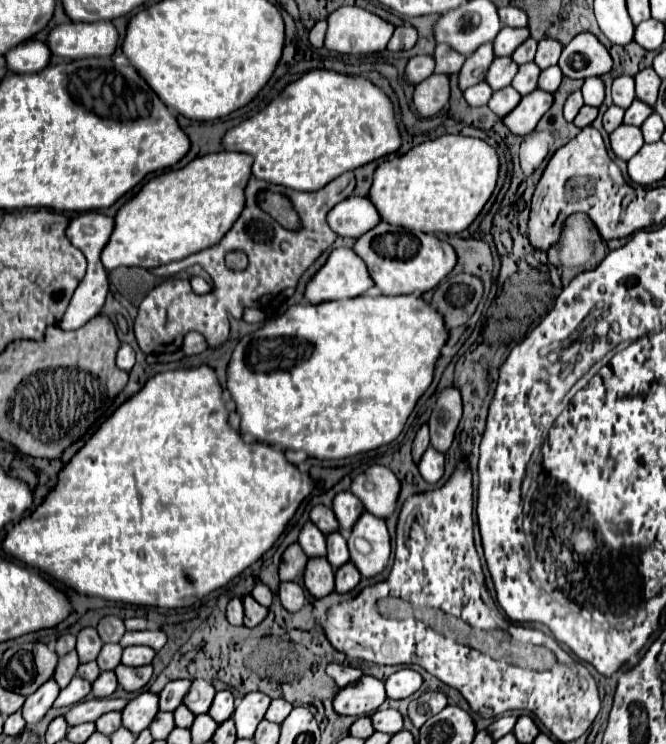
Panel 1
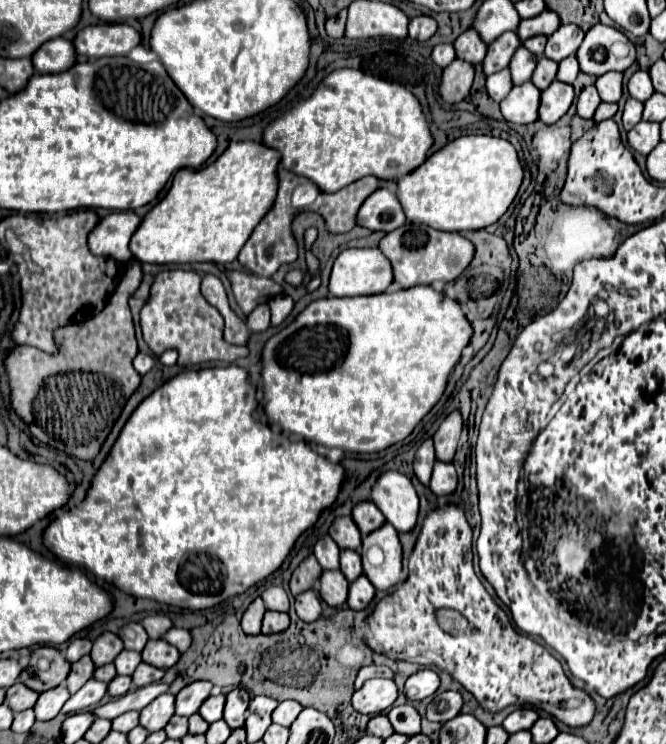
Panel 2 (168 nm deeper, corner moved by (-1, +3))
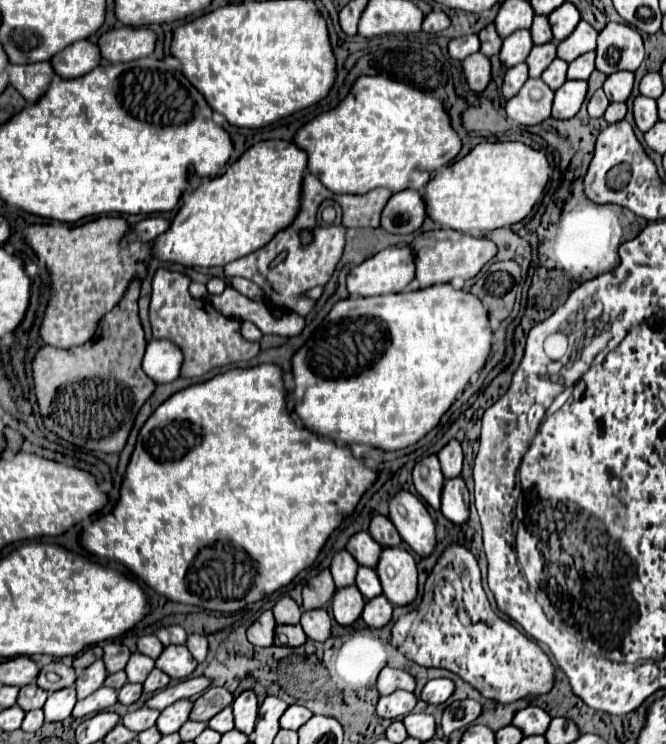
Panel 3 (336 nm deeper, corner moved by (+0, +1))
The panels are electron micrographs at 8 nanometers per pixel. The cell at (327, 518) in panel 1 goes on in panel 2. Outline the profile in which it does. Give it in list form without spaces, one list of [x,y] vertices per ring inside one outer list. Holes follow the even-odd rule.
[[[342,516],[342,518],[336,518],[334,524],[330,526],[330,532],[332,540],[342,548],[342,550],[360,550],[360,530],[358,526],[354,524],[354,520],[348,516]]]

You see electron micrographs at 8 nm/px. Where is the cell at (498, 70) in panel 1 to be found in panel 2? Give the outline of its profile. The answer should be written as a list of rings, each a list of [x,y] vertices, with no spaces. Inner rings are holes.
[[[520,46],[516,50],[516,54],[512,56],[512,62],[510,62],[514,84],[522,84],[522,82],[530,80],[532,74],[534,74],[536,64],[538,64],[538,56],[534,56],[530,50],[526,50],[524,46]]]

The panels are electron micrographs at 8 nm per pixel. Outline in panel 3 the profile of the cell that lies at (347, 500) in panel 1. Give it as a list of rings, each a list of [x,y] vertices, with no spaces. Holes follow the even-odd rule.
[[[379,514],[373,516],[369,522],[369,534],[381,546],[399,546],[401,544],[401,536],[397,534],[395,526],[391,524],[391,520],[387,516],[379,516]]]

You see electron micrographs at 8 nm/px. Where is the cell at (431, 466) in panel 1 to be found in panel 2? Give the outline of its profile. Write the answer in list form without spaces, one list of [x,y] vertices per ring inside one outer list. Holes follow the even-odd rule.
[[[436,462],[430,480],[430,490],[436,496],[450,496],[456,492],[456,486],[458,486],[458,474],[454,466],[446,462]]]

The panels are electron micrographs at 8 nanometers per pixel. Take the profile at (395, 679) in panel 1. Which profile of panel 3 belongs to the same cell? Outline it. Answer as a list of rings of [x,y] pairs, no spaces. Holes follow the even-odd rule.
[[[435,678],[423,686],[419,698],[427,704],[441,704],[453,694],[453,688],[455,684],[449,678]]]

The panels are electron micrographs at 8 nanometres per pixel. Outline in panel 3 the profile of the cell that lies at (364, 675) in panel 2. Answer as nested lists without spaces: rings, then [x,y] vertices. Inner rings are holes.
[[[385,666],[379,672],[379,676],[377,676],[375,688],[377,688],[379,694],[387,694],[387,692],[393,692],[393,690],[413,690],[415,688],[415,680],[405,670],[397,670],[397,668]]]

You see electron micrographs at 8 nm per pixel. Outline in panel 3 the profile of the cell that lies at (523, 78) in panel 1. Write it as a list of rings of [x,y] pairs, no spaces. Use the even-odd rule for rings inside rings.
[[[555,58],[555,60],[549,64],[549,68],[541,74],[541,80],[543,80],[551,90],[557,90],[557,88],[567,80],[567,78],[565,78],[567,66],[569,66],[567,62]]]

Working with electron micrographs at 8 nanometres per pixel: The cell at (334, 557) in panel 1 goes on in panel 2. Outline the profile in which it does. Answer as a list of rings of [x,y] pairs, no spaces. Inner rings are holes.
[[[342,550],[342,554],[340,554],[340,570],[350,582],[360,578],[360,574],[364,574],[364,570],[360,566],[360,554],[352,552],[352,550]]]

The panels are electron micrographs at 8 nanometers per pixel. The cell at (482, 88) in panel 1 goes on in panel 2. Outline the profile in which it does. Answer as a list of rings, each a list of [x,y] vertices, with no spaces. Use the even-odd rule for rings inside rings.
[[[504,68],[492,76],[488,76],[486,80],[486,90],[490,94],[490,98],[494,98],[496,102],[500,102],[504,96],[508,96],[508,92],[512,90],[512,78],[510,78],[510,70]]]

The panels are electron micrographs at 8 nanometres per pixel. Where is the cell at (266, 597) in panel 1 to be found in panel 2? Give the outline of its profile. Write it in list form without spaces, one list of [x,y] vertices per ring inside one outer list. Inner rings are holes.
[[[268,586],[262,592],[262,600],[266,602],[266,608],[268,610],[276,610],[276,612],[288,612],[290,610],[288,594],[280,586]]]

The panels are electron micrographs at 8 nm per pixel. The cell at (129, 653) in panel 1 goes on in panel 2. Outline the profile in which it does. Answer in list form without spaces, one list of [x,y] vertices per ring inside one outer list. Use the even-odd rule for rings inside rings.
[[[150,640],[142,650],[142,660],[156,668],[172,668],[178,664],[180,652],[176,650],[176,646],[164,640]]]

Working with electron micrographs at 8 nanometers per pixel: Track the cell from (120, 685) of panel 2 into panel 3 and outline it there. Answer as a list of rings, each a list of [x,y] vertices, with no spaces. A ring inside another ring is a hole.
[[[127,682],[127,684],[119,690],[119,702],[125,704],[125,706],[133,704],[133,702],[141,696],[141,690],[143,690],[141,684],[129,684],[129,682]]]

